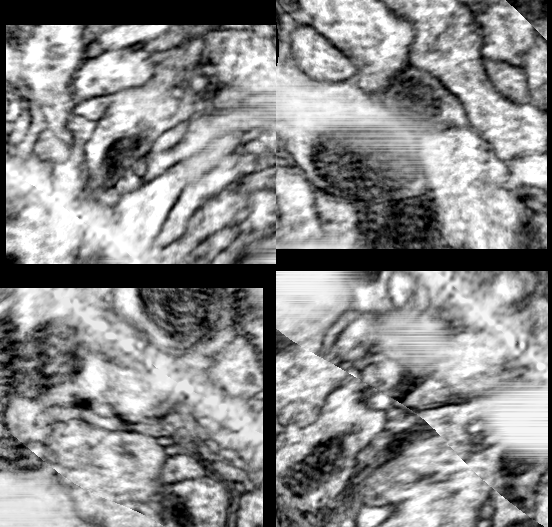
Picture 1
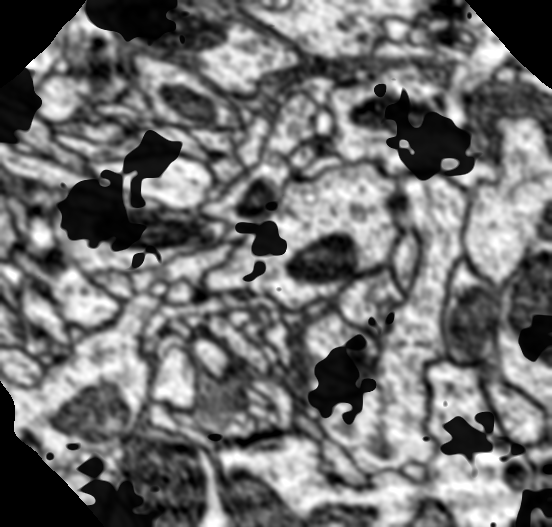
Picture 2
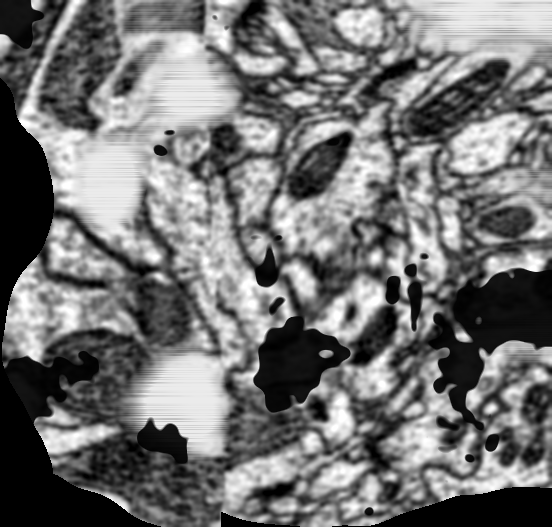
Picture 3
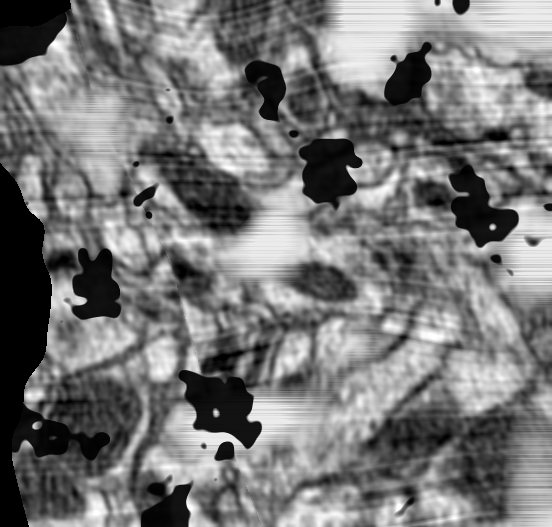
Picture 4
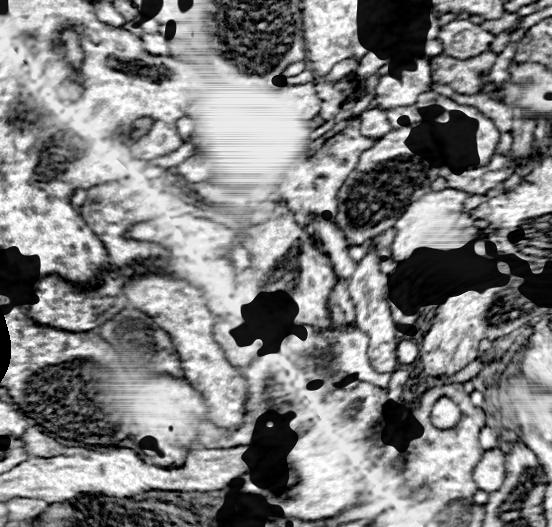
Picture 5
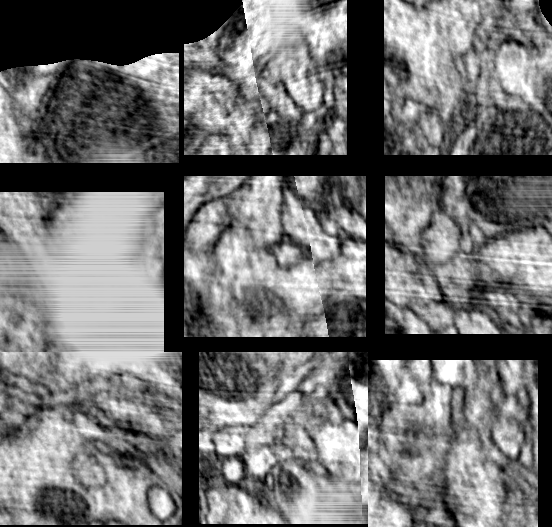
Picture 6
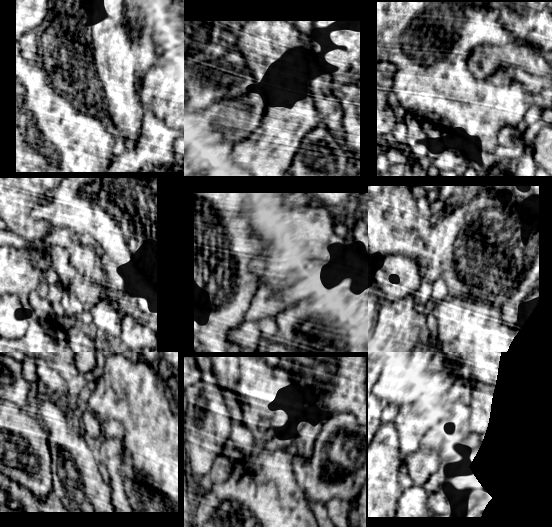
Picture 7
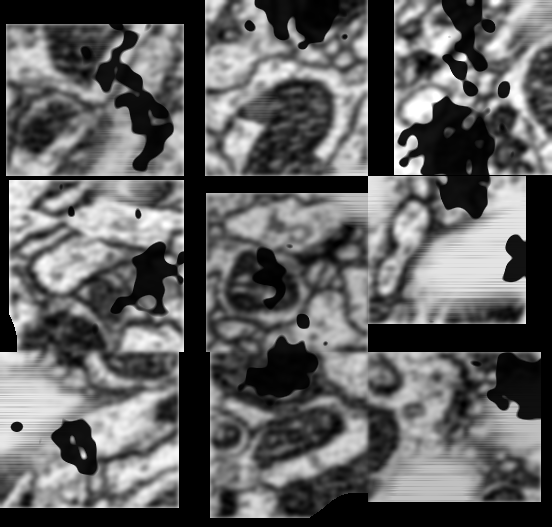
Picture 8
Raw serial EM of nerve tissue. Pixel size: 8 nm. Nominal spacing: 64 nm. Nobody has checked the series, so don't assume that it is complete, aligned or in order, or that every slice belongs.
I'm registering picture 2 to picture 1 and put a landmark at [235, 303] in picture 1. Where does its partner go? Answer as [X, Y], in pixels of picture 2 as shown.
[131, 437]

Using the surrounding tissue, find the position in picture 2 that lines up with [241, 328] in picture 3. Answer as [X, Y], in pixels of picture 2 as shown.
[460, 226]

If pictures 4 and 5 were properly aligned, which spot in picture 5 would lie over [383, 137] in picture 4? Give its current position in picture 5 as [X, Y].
[400, 361]

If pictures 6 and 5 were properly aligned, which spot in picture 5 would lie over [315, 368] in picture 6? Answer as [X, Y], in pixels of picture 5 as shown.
[333, 262]

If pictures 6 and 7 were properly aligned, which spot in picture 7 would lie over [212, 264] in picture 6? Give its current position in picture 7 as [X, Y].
[239, 197]

